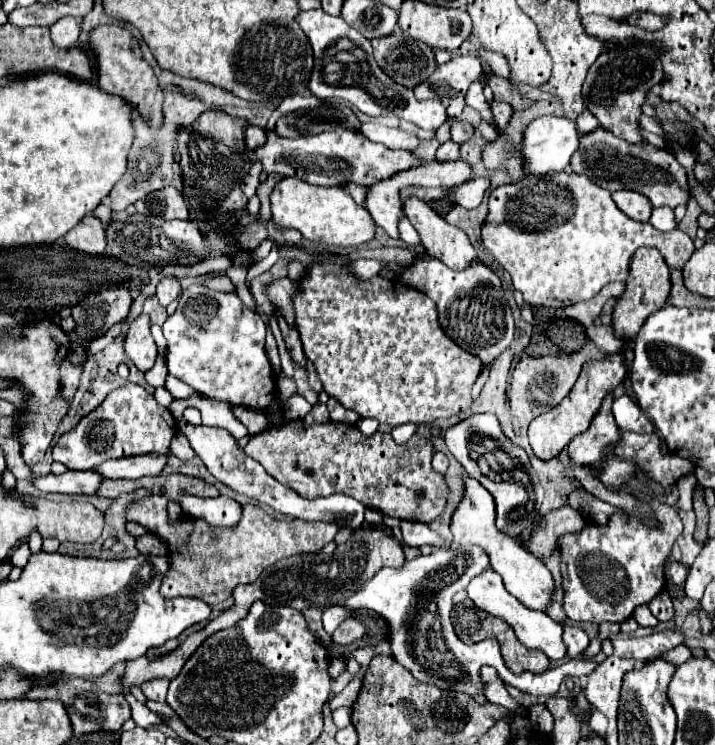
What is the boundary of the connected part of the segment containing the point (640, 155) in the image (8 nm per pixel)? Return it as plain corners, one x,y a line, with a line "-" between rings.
598,127
592,133
580,135
580,147
570,159
570,169
574,173
586,175
596,185
608,189
610,193
620,189
630,189
636,193
642,193
650,199
652,207
676,207
680,203
688,203
688,183
686,183
686,171
676,161
674,153
668,149
658,149
648,143
628,143
622,141
610,131

